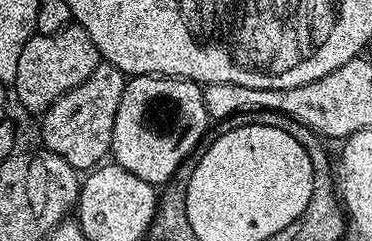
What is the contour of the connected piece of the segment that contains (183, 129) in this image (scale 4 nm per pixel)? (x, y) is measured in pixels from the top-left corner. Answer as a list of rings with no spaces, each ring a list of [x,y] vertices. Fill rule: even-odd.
[[[136,75],[123,84],[117,117],[113,121],[110,154],[133,177],[152,185],[171,179],[184,158],[204,142],[209,116],[203,100],[203,87],[189,79]]]

